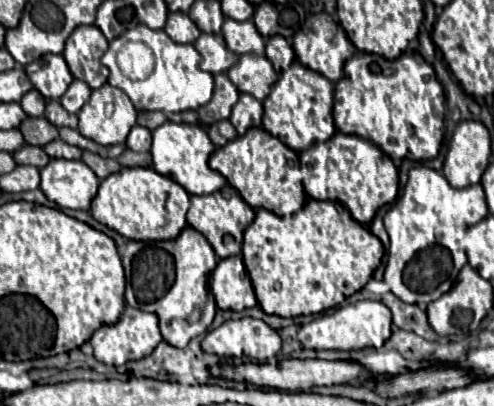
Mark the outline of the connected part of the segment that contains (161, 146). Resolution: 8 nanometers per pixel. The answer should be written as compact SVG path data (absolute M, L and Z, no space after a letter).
M164 122L152 134L152 162L154 170L174 182L178 182L188 194L212 194L226 184L226 178L220 172L214 172L208 166L208 158L214 152L214 144L208 138L206 130L198 124L174 124Z

